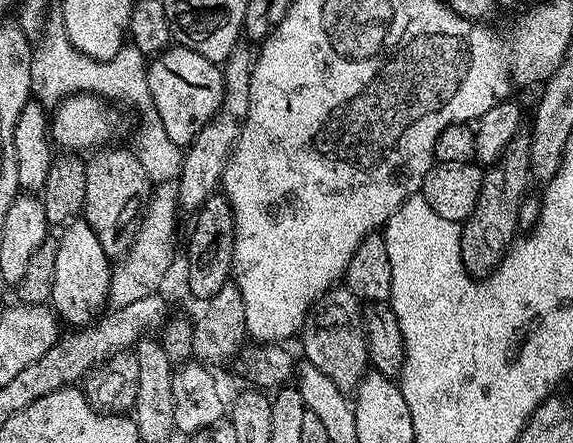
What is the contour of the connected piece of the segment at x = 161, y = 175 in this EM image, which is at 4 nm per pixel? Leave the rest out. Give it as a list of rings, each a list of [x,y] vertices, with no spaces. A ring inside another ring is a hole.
[[[52,23],[32,51],[30,80],[32,97],[43,104],[55,106],[67,96],[86,94],[115,104],[121,102],[139,110],[138,147],[135,145],[133,150],[135,156],[154,185],[172,183],[178,177],[183,167],[184,151],[182,147],[174,144],[165,132],[148,88],[146,55],[134,45],[125,44],[107,61],[91,59],[72,46],[65,30],[63,32],[59,25]]]

